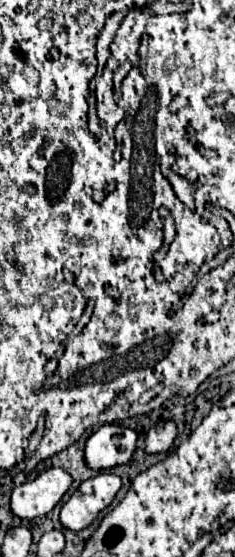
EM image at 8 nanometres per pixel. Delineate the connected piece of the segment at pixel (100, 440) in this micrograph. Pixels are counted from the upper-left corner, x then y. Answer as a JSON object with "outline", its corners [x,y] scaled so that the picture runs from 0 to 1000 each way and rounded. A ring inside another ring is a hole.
{"outline":[[[443,761],[366,790],[357,826],[391,844],[468,844],[536,833],[579,808],[579,776],[502,761]],[[528,783],[528,811],[502,808],[502,786]]]}

